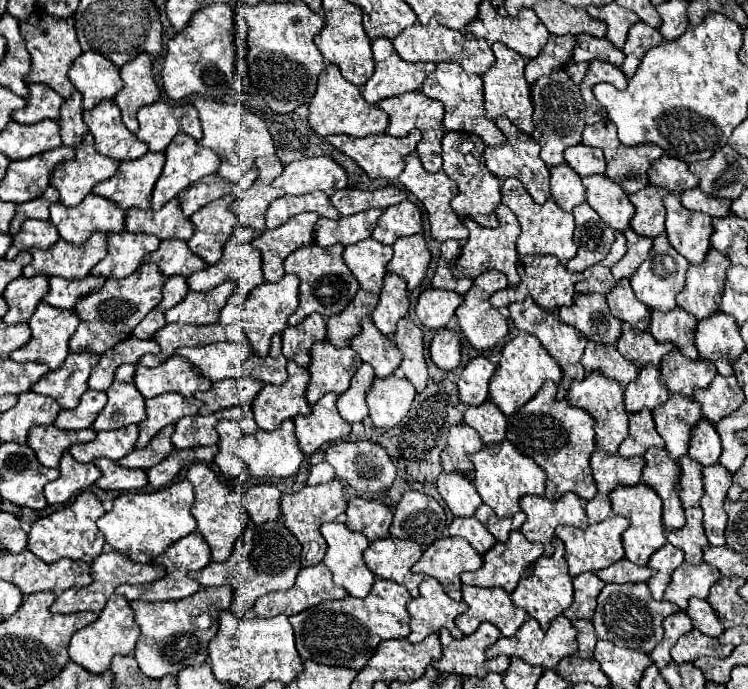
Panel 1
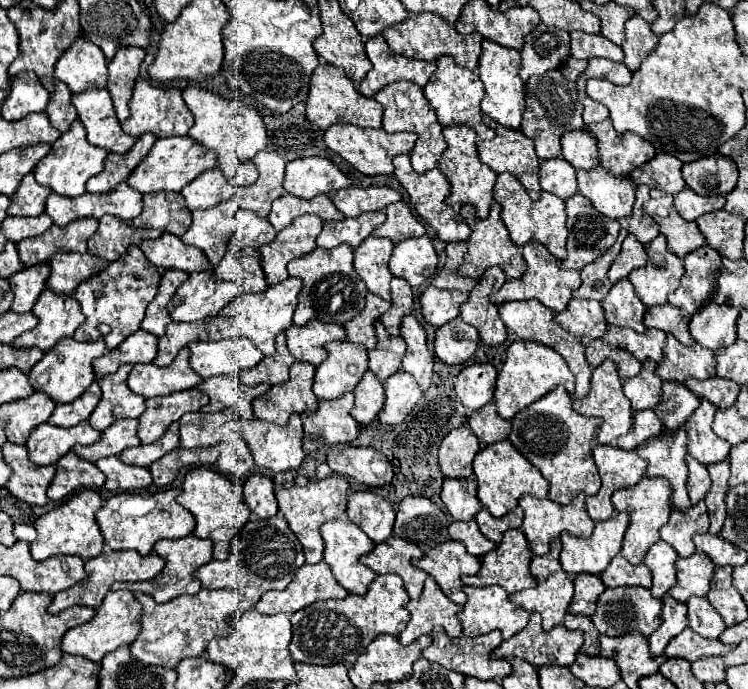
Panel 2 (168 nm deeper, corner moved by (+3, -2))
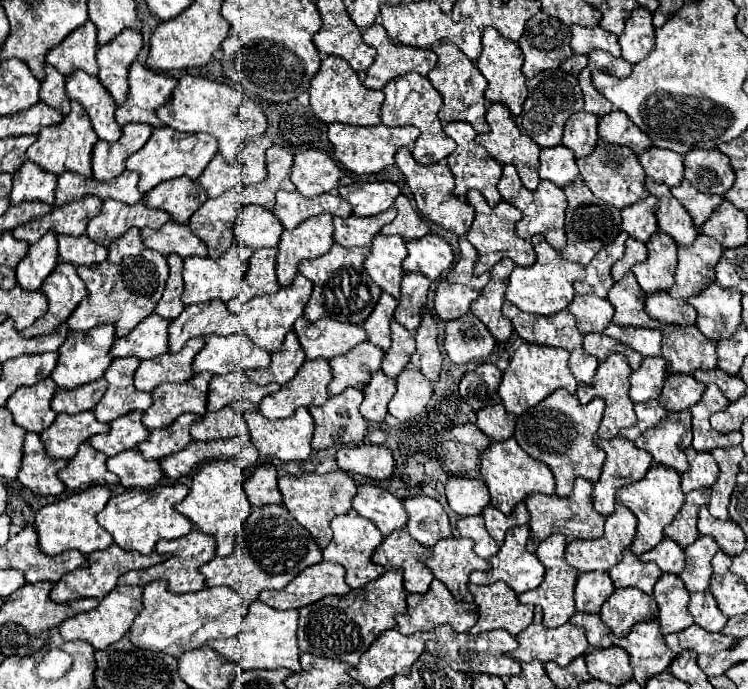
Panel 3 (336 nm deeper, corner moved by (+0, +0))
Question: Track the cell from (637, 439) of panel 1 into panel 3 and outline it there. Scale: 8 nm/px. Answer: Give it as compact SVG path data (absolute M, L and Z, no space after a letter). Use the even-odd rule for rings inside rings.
M657 400L635 404L635 412L637 412L637 422L631 428L623 428L621 432L621 436L627 440L637 440L645 430L653 428L667 416L667 410Z

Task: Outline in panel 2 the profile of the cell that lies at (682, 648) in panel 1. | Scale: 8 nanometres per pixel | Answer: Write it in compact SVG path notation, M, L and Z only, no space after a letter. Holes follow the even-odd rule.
M686 628L678 636L670 640L670 644L664 650L666 658L684 658L688 662L694 662L704 656L724 656L732 650L732 644L722 644L720 640L708 640Z

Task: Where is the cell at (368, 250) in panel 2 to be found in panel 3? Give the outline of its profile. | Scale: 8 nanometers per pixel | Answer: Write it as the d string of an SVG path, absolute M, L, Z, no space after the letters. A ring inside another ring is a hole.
M377 234L371 244L371 256L365 260L365 270L373 282L397 300L401 298L401 280L405 274L401 262L405 256L407 248L401 236Z

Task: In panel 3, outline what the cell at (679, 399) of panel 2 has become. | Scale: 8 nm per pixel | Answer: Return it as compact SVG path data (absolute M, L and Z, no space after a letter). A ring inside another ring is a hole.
M669 374L659 396L659 404L669 412L681 412L697 404L703 392L705 384L697 382L691 374Z

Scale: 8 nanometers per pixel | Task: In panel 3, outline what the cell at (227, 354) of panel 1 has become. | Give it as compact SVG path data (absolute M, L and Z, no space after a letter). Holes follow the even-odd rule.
M245 334L207 336L203 350L193 360L195 372L227 374L235 368L267 368L269 352L255 346Z

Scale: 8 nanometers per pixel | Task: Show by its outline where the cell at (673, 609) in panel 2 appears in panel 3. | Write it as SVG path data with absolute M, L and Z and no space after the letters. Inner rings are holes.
M661 574L661 578L655 584L653 598L659 606L657 620L661 624L663 634L681 632L687 626L693 624L693 616L689 616L689 592L683 588L683 580L679 576Z

